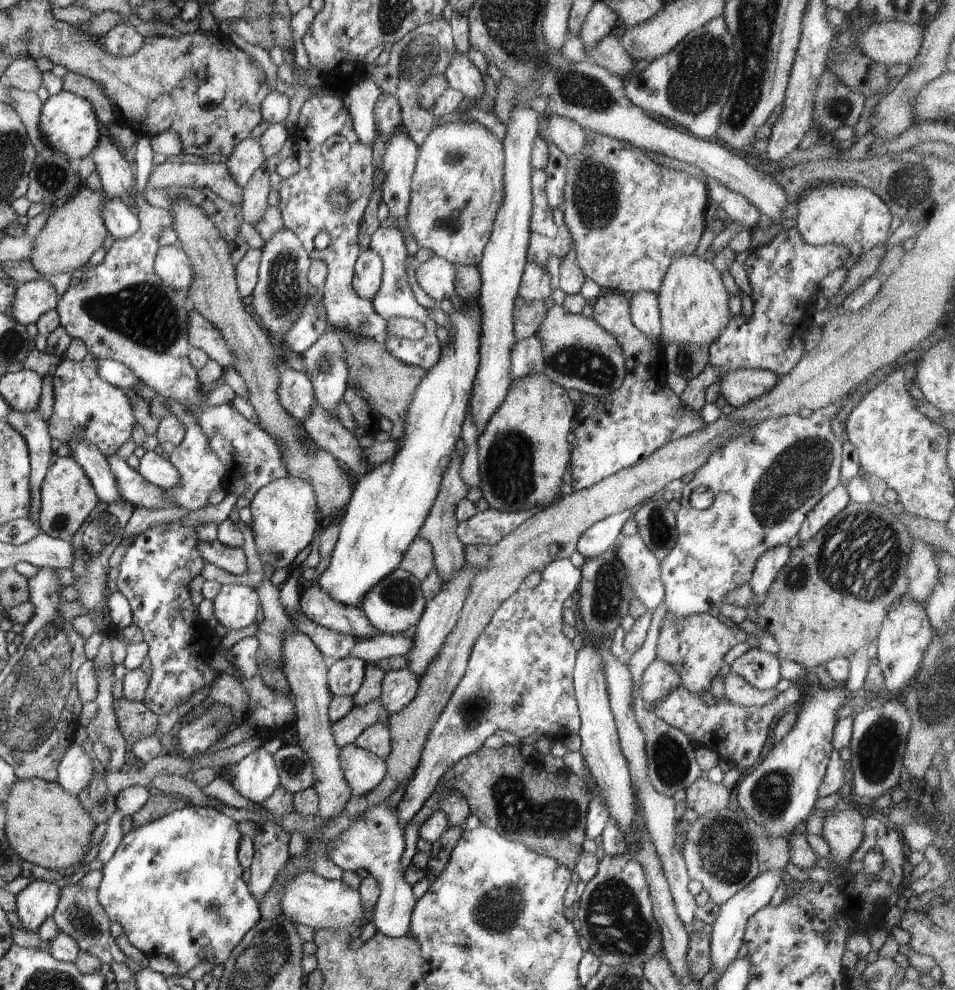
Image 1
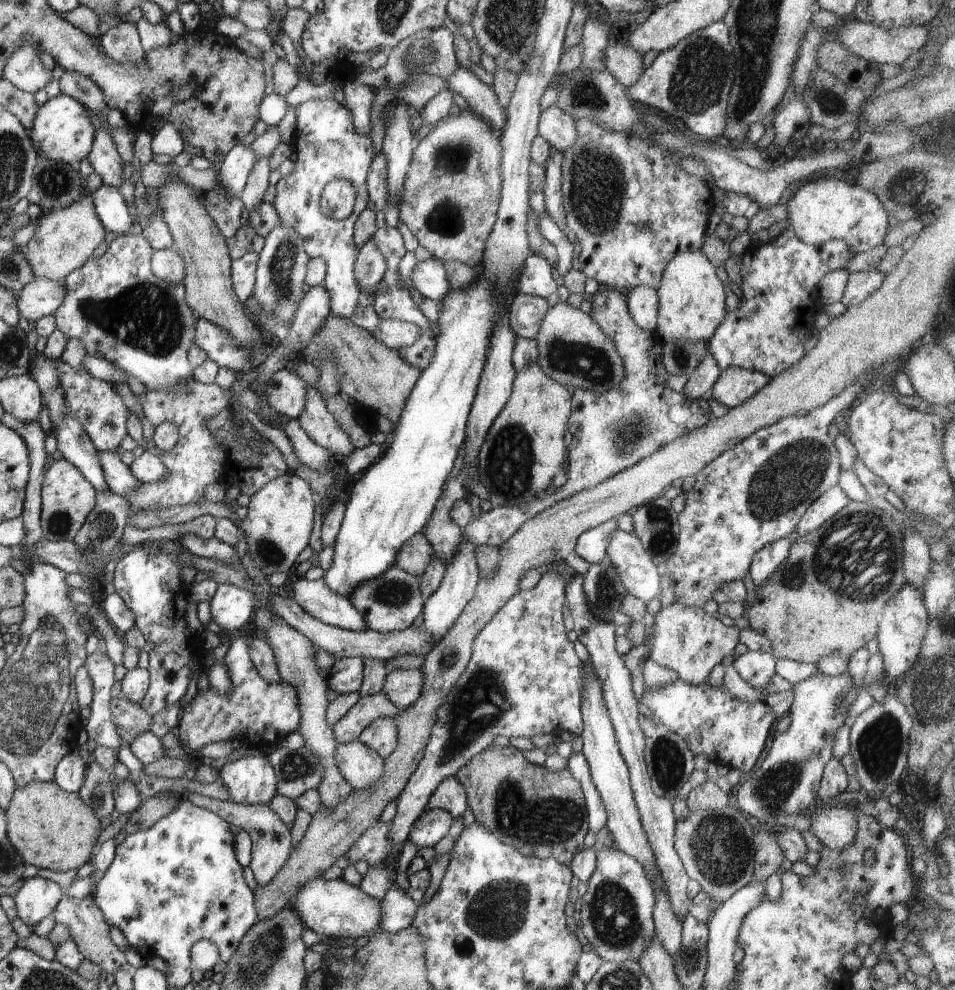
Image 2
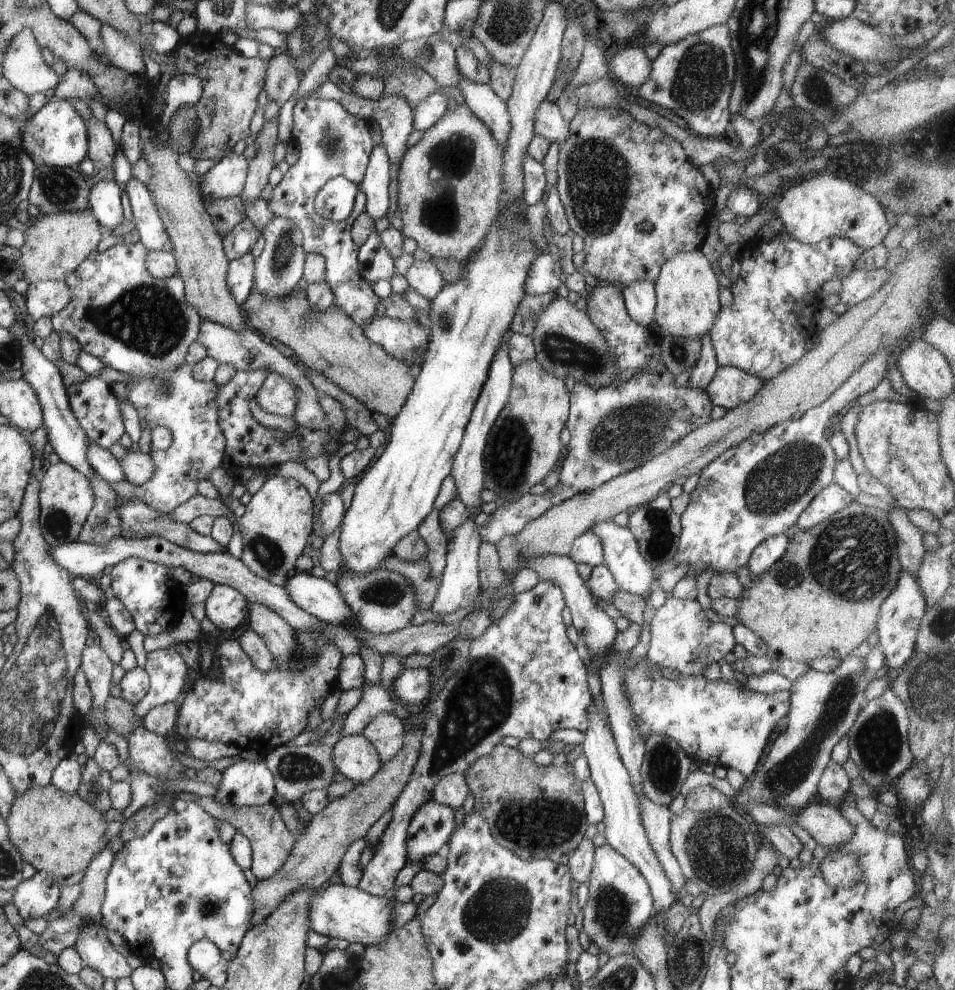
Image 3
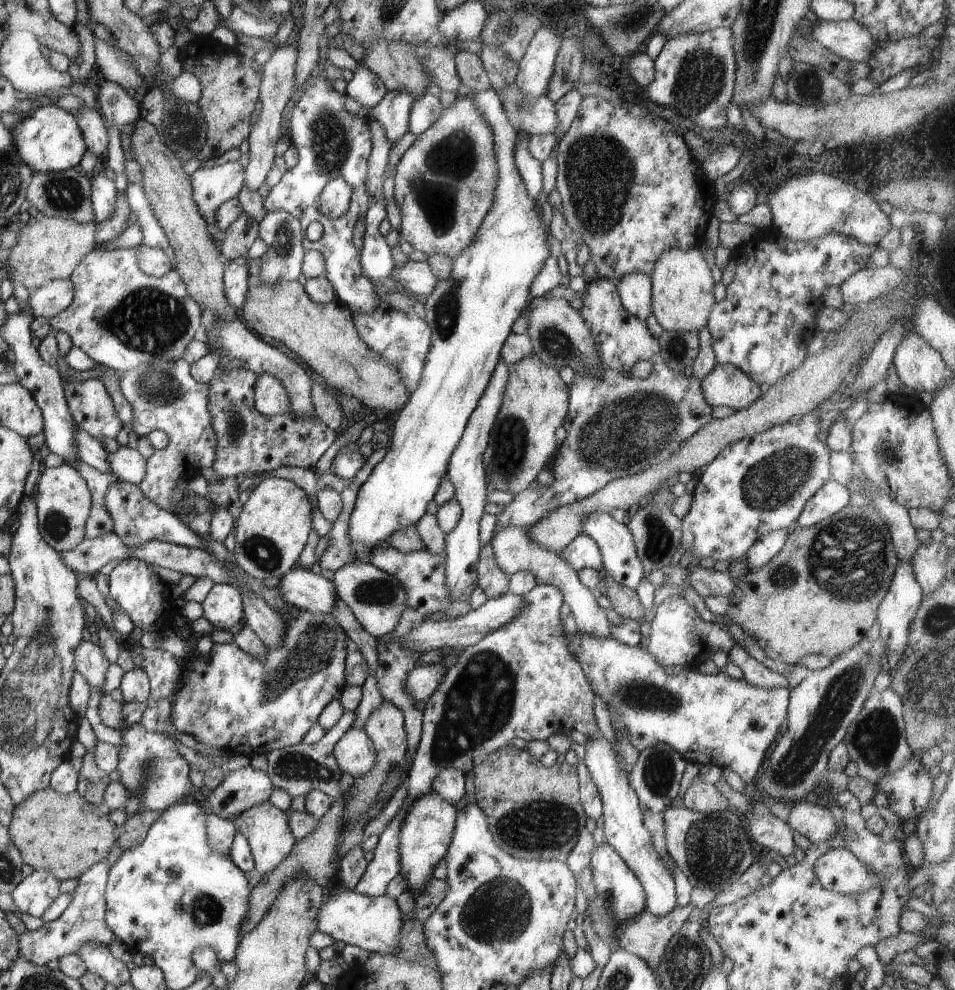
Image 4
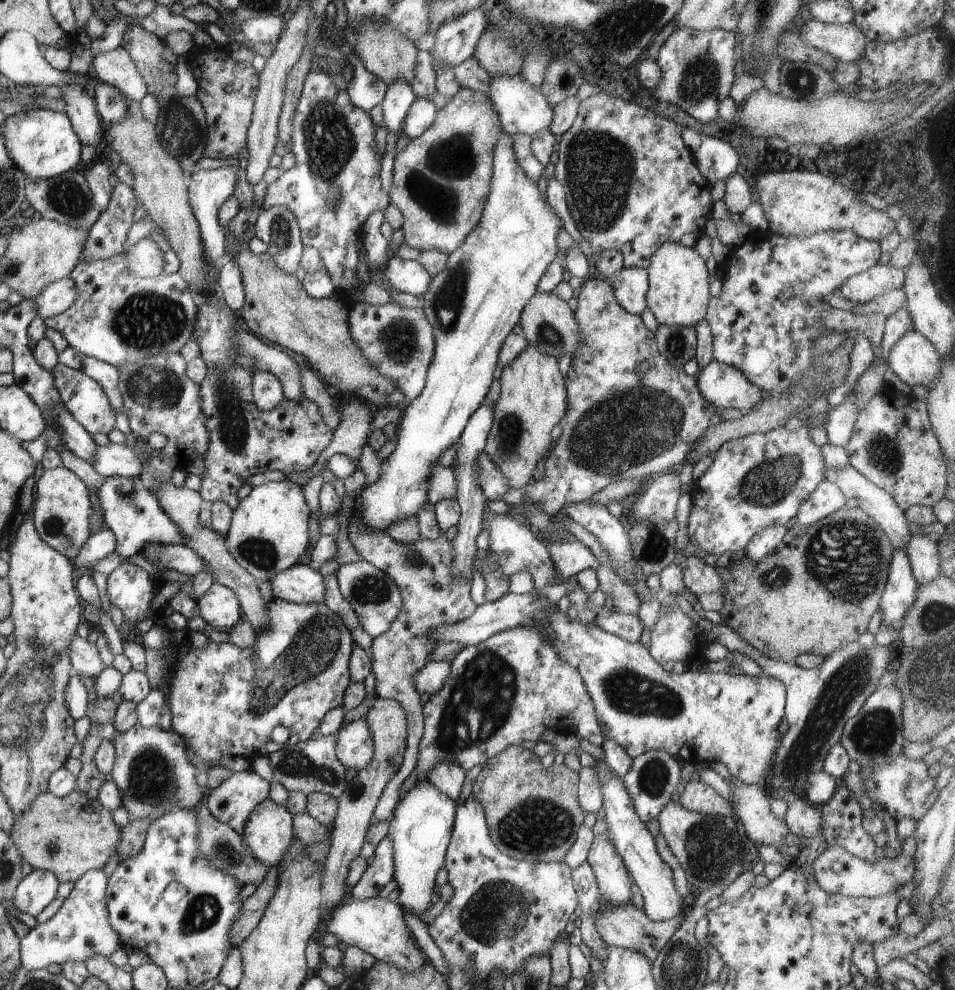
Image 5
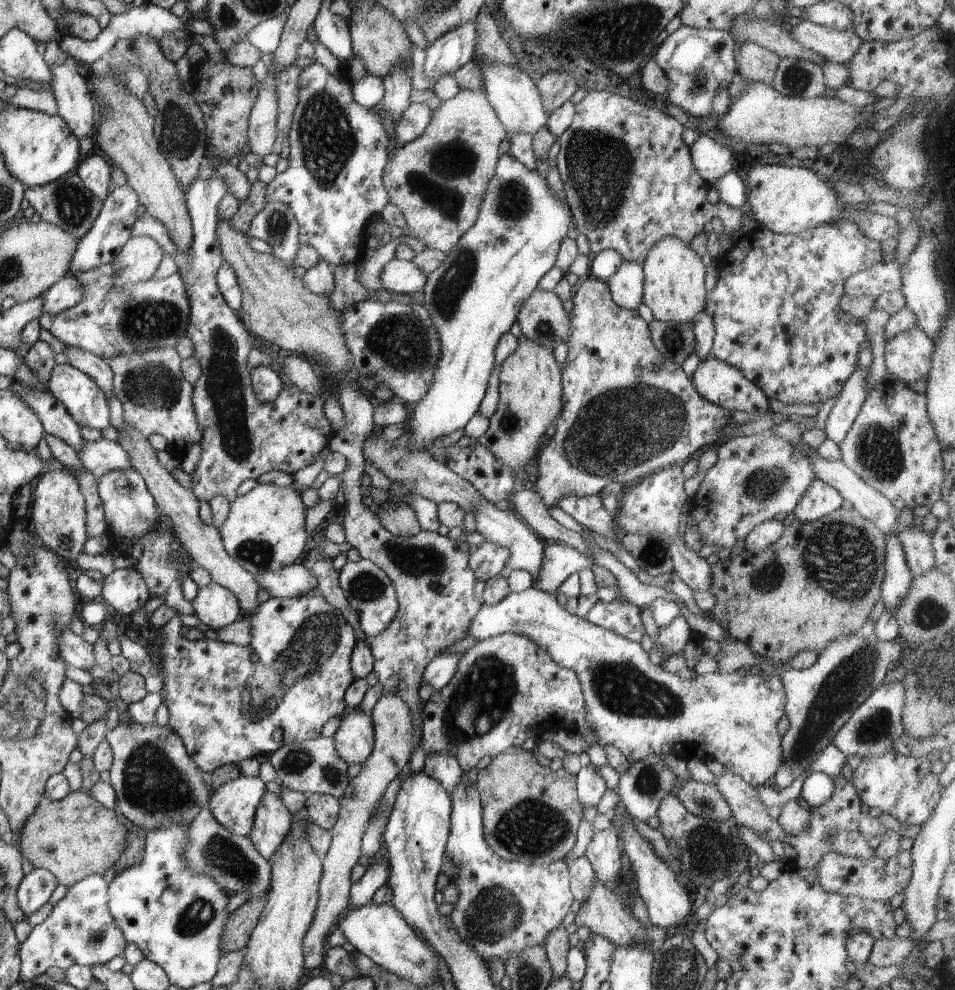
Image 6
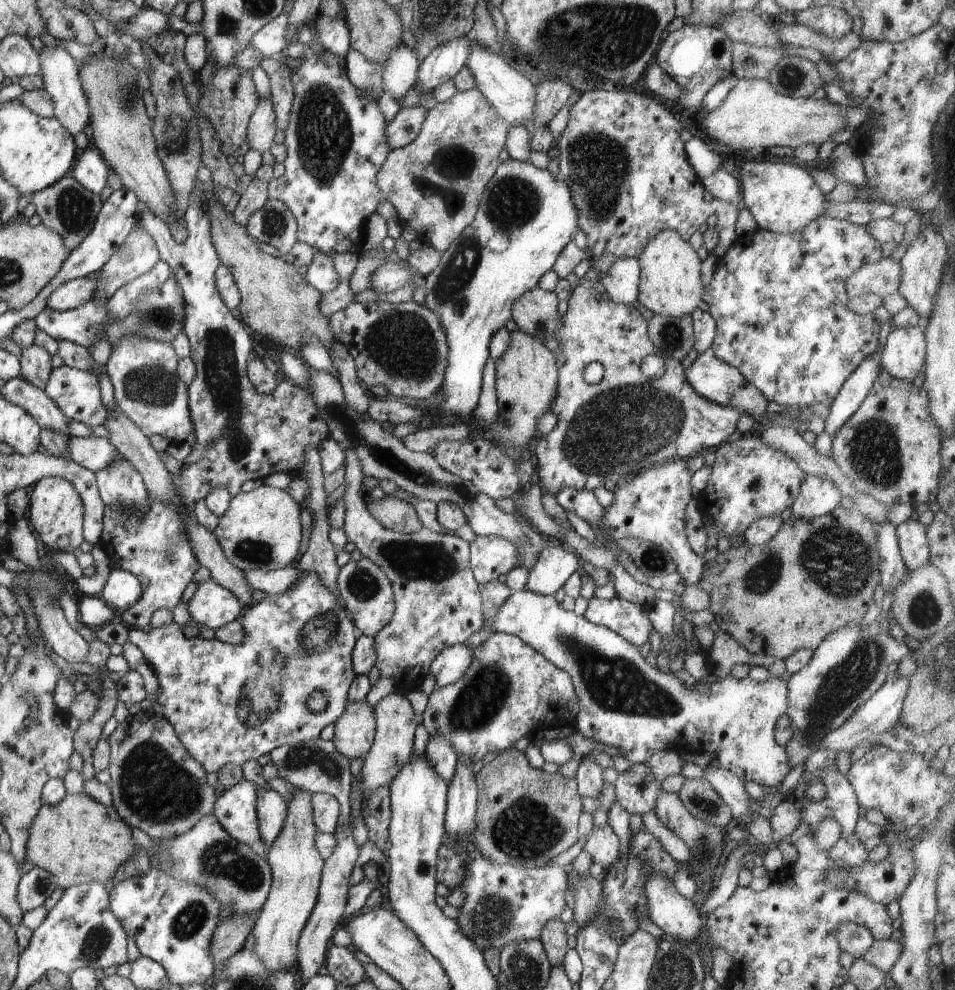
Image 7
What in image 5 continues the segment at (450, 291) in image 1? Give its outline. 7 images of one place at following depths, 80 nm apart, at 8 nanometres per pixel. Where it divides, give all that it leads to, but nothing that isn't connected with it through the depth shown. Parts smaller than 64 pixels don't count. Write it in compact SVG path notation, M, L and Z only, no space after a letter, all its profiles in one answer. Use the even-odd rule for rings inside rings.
M393 257L384 269L386 282L397 293L424 295L432 284L432 276L420 262Z

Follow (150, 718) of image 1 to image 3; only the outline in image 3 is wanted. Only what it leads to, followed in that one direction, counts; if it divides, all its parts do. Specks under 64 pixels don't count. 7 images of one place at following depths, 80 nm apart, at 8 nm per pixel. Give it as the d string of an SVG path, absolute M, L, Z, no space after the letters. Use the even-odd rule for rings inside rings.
M108 697L105 702L105 723L110 731L126 737L138 726L142 719L134 714L134 705L120 697Z

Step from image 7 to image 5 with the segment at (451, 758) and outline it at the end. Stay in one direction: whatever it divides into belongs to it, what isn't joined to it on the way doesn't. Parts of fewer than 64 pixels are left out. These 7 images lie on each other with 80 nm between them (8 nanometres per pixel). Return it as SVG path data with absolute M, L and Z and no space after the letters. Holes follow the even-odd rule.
M439 763L427 775L427 780L451 800L458 802L466 776L467 772L458 764Z

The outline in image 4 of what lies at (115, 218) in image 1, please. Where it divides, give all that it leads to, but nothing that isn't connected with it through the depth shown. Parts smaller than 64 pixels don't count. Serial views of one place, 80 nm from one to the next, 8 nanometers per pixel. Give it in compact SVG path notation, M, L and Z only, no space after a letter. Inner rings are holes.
M103 170L90 176L91 179L91 200L96 212L96 221L107 221L115 211L115 204L118 196L118 189L115 182L107 178Z

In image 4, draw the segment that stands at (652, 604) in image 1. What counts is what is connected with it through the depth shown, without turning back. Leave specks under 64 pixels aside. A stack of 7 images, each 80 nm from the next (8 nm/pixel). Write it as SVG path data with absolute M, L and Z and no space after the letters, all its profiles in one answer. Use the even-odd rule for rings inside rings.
M590 513L583 518L582 530L599 546L605 572L622 586L636 590L642 579L647 576L638 558L635 540L626 524L618 522L610 513Z

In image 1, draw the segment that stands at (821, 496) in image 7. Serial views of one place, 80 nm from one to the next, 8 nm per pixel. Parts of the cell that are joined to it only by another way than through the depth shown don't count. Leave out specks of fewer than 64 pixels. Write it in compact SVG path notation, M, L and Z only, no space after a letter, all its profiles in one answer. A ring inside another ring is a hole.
M842 484L833 488L819 503L815 504L806 515L797 532L801 541L811 539L821 528L824 528L851 501L846 487Z

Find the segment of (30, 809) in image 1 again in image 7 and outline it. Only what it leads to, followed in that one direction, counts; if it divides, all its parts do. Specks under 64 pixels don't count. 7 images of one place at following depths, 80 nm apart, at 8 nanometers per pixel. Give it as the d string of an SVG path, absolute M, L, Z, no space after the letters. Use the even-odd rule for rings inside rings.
M82 792L67 794L58 804L42 806L42 810L35 816L30 828L30 838L27 840L27 860L36 867L47 869L56 877L57 886L60 889L67 889L92 881L106 884L110 878L114 878L119 868L131 859L136 849L137 844L132 837L131 826L128 826L123 817L116 814L116 809L113 806L103 805L100 801Z

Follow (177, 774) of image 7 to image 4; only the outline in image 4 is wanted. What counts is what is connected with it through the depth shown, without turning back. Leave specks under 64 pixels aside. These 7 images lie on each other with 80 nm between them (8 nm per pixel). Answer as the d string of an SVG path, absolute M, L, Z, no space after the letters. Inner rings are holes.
M141 722L121 731L123 737L119 746L117 770L129 796L139 797L140 810L161 813L181 803L192 792L197 792L198 788L192 785L188 775L193 767L180 755L177 740L166 733L146 730Z

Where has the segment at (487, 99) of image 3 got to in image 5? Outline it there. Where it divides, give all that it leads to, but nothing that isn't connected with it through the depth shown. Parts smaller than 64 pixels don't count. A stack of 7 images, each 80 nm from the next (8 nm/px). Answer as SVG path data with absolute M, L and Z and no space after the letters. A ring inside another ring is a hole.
M500 128L500 136L498 136L498 142L496 142L496 147L493 155L493 176L490 184L490 194L488 194L488 200L486 200L486 208L482 212L482 218L480 223L466 236L466 240L458 246L458 249L452 254L448 255L448 264L446 268L442 270L439 274L432 277L432 284L428 288L428 292L424 294L424 314L428 318L429 324L432 326L434 334L434 356L432 356L432 362L426 370L426 385L422 392L410 400L402 409L403 416L400 418L400 423L397 424L397 431L395 432L394 441L396 443L396 448L393 453L381 464L381 476L378 482L372 485L366 485L363 488L364 492L360 494L360 500L362 500L362 505L360 509L356 511L356 517L361 518L361 523L368 527L369 529L374 529L375 531L386 531L390 525L393 525L397 520L408 518L419 511L419 508L427 502L427 494L429 487L429 480L431 479L431 470L435 469L436 465L440 465L438 459L440 455L452 444L458 443L458 440L466 428L466 424L470 419L470 416L480 406L485 402L486 396L490 390L490 386L494 379L494 374L498 367L498 356L502 348L504 340L513 332L513 329L519 325L520 316L522 310L526 307L526 304L532 299L532 296L536 294L538 282L542 279L542 276L546 274L548 266L557 260L558 248L557 248L557 238L560 228L562 228L562 222L558 218L558 214L554 211L554 208L548 204L544 192L538 188L537 182L528 178L524 174L524 170L520 168L518 162L514 155L514 150L512 149L513 136L506 134L502 128Z

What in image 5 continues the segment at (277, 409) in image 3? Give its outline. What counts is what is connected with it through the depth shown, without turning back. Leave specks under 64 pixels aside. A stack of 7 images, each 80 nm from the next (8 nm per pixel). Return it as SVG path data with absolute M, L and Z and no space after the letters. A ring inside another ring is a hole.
M255 370L251 387L254 404L260 410L271 411L286 400L282 384L270 371Z

